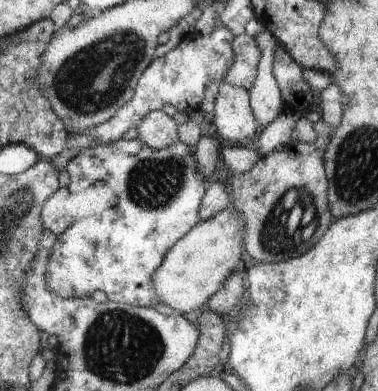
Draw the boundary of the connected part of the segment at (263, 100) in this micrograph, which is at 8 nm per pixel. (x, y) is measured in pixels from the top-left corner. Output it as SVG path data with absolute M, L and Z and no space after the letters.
M268 29L256 38L263 54L258 67L258 78L250 91L250 102L257 121L265 128L279 118L285 104L274 74L275 46L278 41Z

